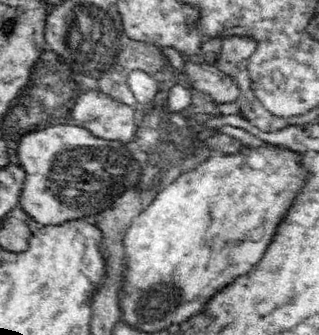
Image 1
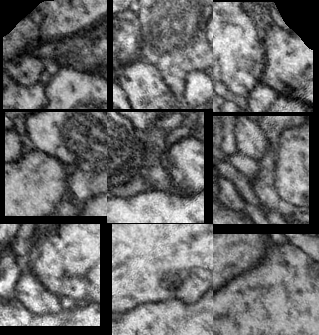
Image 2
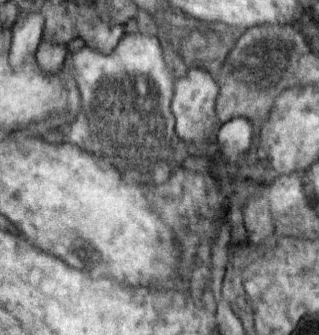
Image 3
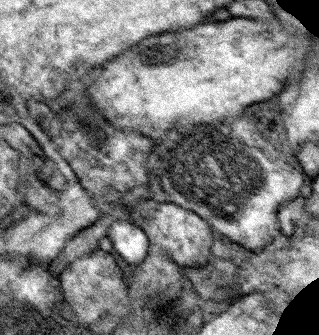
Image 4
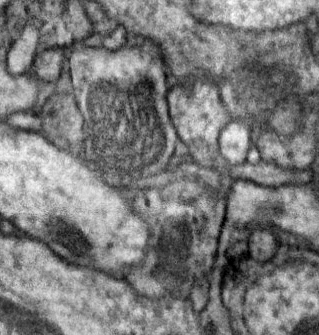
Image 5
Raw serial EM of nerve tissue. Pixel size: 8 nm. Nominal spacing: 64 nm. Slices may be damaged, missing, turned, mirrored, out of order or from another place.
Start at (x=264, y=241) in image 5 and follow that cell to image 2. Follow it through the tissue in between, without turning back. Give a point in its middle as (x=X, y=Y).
(x=252, y=140)

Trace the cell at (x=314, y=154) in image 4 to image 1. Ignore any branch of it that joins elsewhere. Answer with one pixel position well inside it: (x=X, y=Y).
(x=14, y=236)

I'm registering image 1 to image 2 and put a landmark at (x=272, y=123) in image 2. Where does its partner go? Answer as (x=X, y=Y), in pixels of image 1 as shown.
(x=239, y=62)

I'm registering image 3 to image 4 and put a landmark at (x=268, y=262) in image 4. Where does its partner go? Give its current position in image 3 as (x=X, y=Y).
(x=156, y=23)

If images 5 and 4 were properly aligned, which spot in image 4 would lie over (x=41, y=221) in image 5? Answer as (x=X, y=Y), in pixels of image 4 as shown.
(x=200, y=44)

